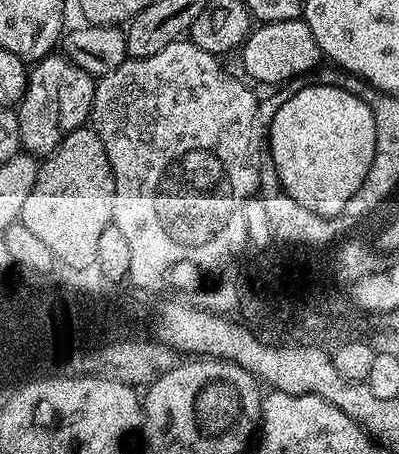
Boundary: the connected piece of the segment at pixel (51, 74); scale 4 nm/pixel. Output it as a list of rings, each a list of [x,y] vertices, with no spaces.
[[[43,56],[31,65],[24,98],[18,105],[16,121],[20,127],[20,146],[28,155],[47,158],[76,128],[89,123],[96,80],[86,70],[74,66],[67,56]]]

